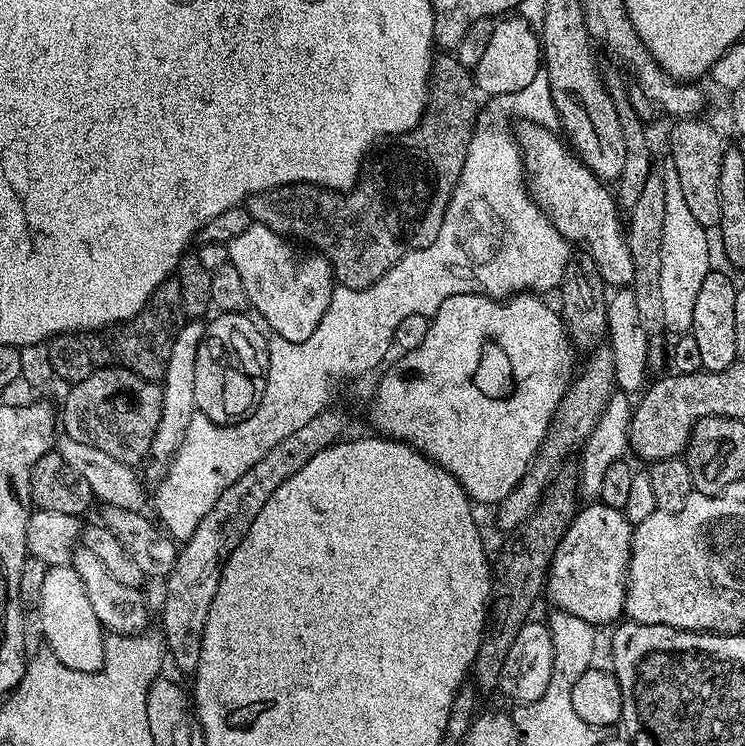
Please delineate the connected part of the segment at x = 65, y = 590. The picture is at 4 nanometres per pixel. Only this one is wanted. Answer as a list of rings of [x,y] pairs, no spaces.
[[[68,564],[49,568],[42,582],[42,598],[38,605],[40,632],[44,635],[47,651],[53,652],[70,670],[96,672],[104,664],[105,629],[100,627],[98,614],[90,607],[90,597],[82,587],[82,578]]]

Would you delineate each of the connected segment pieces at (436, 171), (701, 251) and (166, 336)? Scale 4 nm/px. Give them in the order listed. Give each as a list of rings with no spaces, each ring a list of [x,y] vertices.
[[[437,55],[432,61],[432,77],[428,80],[428,105],[424,108],[422,118],[409,130],[409,132],[403,132],[401,136],[391,137],[387,142],[379,145],[379,148],[381,147],[380,153],[378,153],[376,157],[373,155],[371,159],[361,167],[360,179],[356,181],[356,185],[354,185],[353,188],[349,188],[346,192],[334,192],[330,188],[320,187],[319,184],[294,184],[291,186],[278,186],[270,190],[262,190],[258,194],[249,196],[246,201],[248,212],[251,214],[255,223],[266,226],[270,230],[274,230],[280,236],[291,238],[293,241],[301,242],[300,240],[305,240],[305,242],[309,244],[305,244],[309,249],[315,250],[319,255],[326,257],[328,263],[332,265],[333,277],[335,277],[343,287],[368,288],[374,282],[378,282],[378,278],[385,276],[407,252],[413,252],[419,248],[430,246],[430,242],[434,242],[434,238],[438,238],[438,230],[442,230],[442,218],[448,209],[448,203],[452,197],[454,186],[462,174],[462,166],[466,162],[466,154],[468,153],[468,143],[472,141],[472,134],[476,127],[476,121],[478,119],[476,96],[478,97],[478,89],[476,87],[475,75],[473,75],[469,68],[462,66],[462,62],[458,62],[455,55],[440,55]]]
[[[671,162],[662,168],[664,189],[666,190],[666,218],[662,222],[662,278],[658,283],[662,289],[662,314],[664,326],[669,333],[688,334],[694,322],[694,301],[698,299],[698,289],[706,282],[710,270],[708,264],[709,229],[704,228],[694,218],[693,212],[686,207],[682,195],[682,185],[678,183],[678,170]]]
[[[169,278],[154,290],[154,294],[142,306],[138,314],[134,314],[132,320],[126,320],[123,324],[114,324],[111,328],[97,328],[87,332],[63,332],[61,336],[54,336],[47,341],[50,350],[50,362],[52,363],[52,375],[57,381],[68,380],[69,385],[77,384],[79,380],[85,380],[93,370],[105,366],[119,366],[138,374],[147,380],[159,381],[166,370],[166,362],[170,358],[170,346],[174,346],[176,331],[180,329],[184,311],[182,310],[182,290],[174,278]]]

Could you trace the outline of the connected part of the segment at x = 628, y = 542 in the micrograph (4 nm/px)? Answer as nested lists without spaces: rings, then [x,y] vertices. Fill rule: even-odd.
[[[588,502],[577,511],[558,542],[552,564],[548,567],[546,596],[552,599],[551,607],[593,626],[615,625],[625,615],[624,589],[628,587],[628,563],[632,557],[632,530],[634,525],[624,517],[623,511],[599,502]]]

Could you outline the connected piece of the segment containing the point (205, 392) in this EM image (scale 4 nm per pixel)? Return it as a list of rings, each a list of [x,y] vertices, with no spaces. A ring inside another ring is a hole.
[[[222,312],[213,315],[205,323],[204,337],[198,346],[197,361],[194,362],[194,402],[195,411],[210,418],[210,422],[234,424],[243,420],[248,413],[256,411],[259,406],[268,381],[269,342],[269,337],[263,336],[259,327],[261,328],[261,325],[251,315],[242,312]]]

